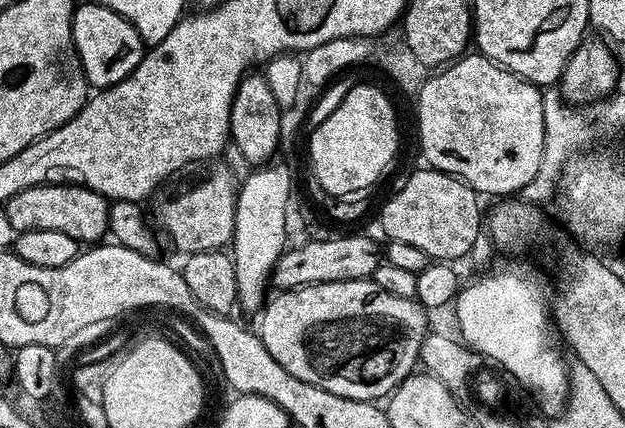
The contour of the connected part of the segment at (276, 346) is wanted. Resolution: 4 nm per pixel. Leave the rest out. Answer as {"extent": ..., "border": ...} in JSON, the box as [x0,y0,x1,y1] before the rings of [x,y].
{"extent":[261,279,429,402],"border":[[[374,279],[284,289],[266,302],[261,316],[261,336],[265,347],[269,355],[273,355],[273,359],[277,359],[285,371],[289,371],[289,375],[297,375],[297,379],[305,379],[305,383],[333,391],[333,395],[358,401],[378,402],[379,397],[383,399],[392,394],[407,376],[416,372],[420,364],[422,341],[429,332],[428,310],[416,300],[399,299],[397,295],[389,295],[389,291],[381,291]]]}

